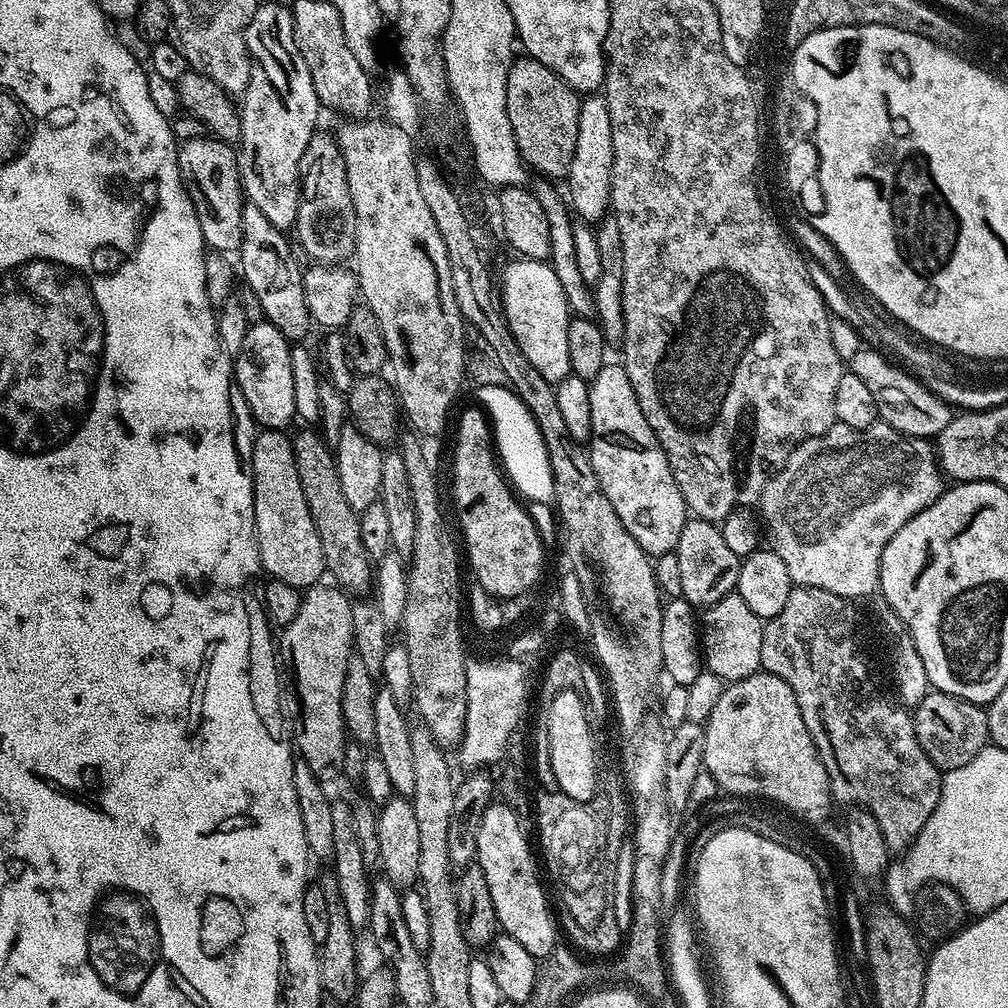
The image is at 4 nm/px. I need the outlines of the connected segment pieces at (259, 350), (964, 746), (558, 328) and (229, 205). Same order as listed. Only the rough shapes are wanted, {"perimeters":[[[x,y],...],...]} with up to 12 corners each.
{"perimeters":[[[249,324],[234,382],[261,429],[297,419],[293,345]],[[928,691],[912,721],[941,773],[990,740],[987,711]],[[548,262],[498,280],[504,321],[555,386],[570,374],[570,309]],[[179,145],[205,245],[239,253],[246,197],[237,149]]]}

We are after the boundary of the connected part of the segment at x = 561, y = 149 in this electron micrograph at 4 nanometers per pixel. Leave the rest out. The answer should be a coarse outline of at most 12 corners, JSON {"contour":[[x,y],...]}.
{"contour":[[513,59],[506,113],[524,164],[567,177],[581,97],[550,66]]}

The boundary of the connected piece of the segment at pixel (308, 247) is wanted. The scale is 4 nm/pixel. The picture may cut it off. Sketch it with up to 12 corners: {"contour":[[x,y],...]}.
{"contour":[[318,130],[300,163],[294,239],[317,264],[356,250],[346,162]]}

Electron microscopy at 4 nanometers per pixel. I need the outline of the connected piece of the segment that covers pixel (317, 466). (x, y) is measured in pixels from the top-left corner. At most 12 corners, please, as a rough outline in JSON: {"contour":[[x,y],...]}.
{"contour":[[319,431],[292,436],[298,482],[331,579],[374,584],[358,513]]}

